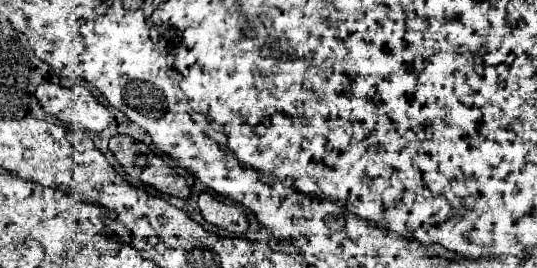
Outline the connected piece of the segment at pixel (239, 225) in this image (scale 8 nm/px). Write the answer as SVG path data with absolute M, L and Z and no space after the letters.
M204 192L198 198L198 206L202 212L202 218L218 228L224 228L228 232L234 234L242 234L248 228L248 218L246 212L240 206L232 206L232 204L224 204L220 200L216 200L212 194Z

